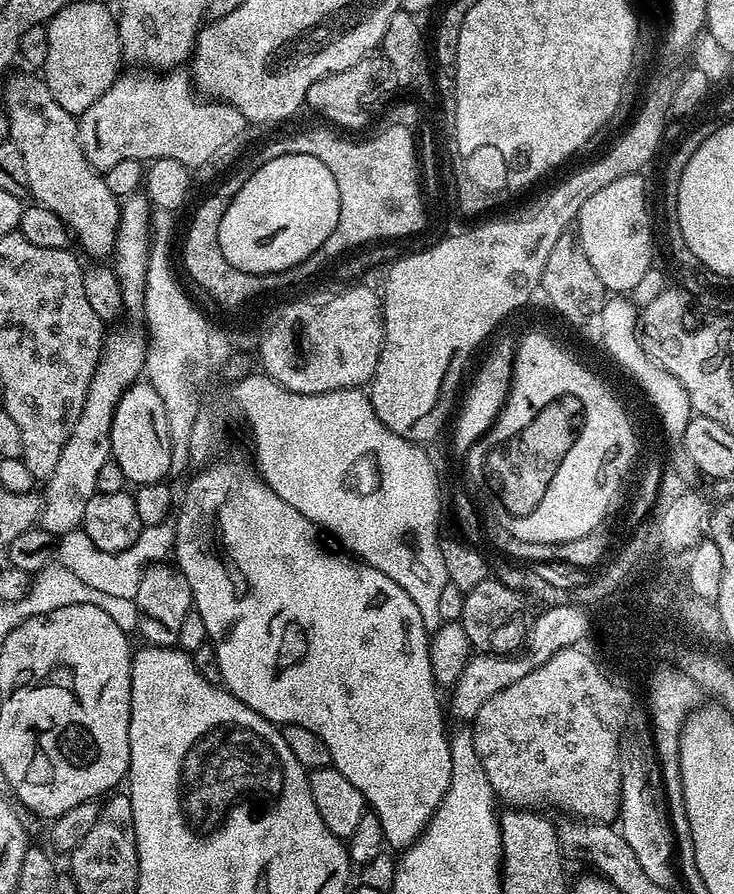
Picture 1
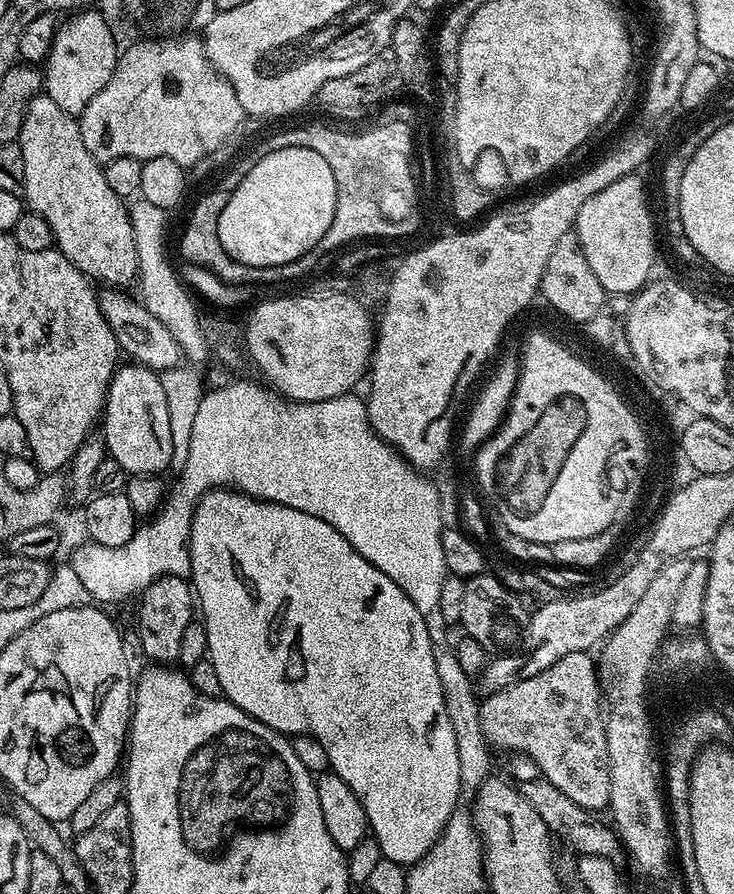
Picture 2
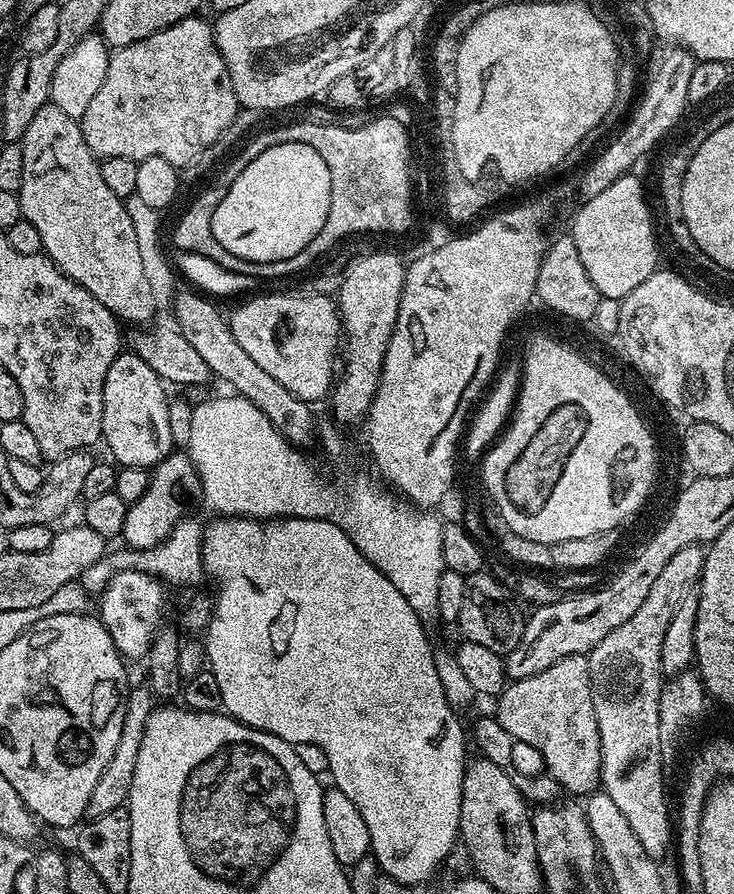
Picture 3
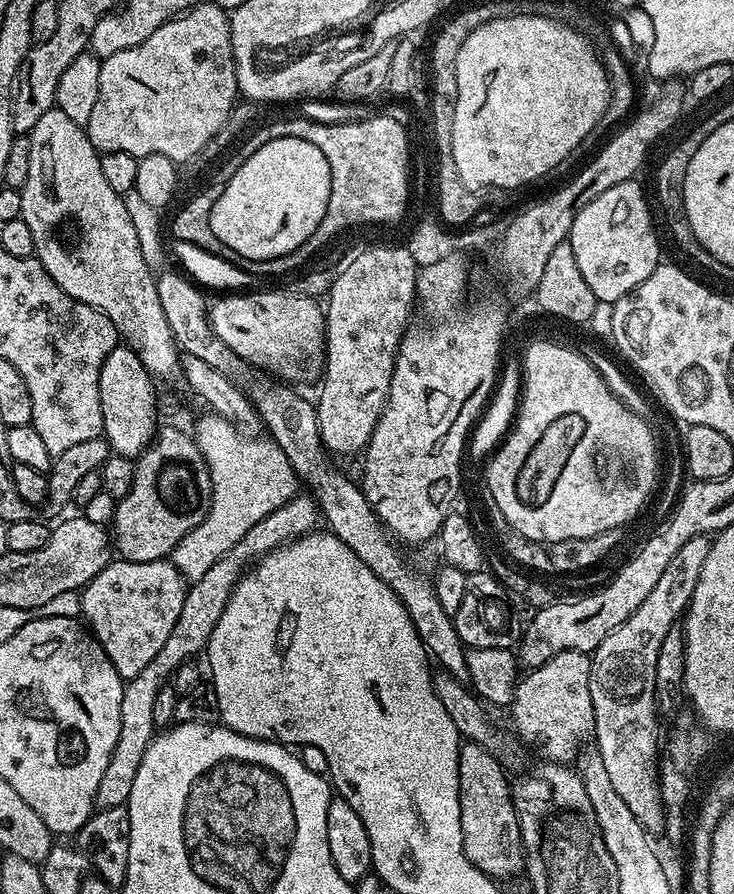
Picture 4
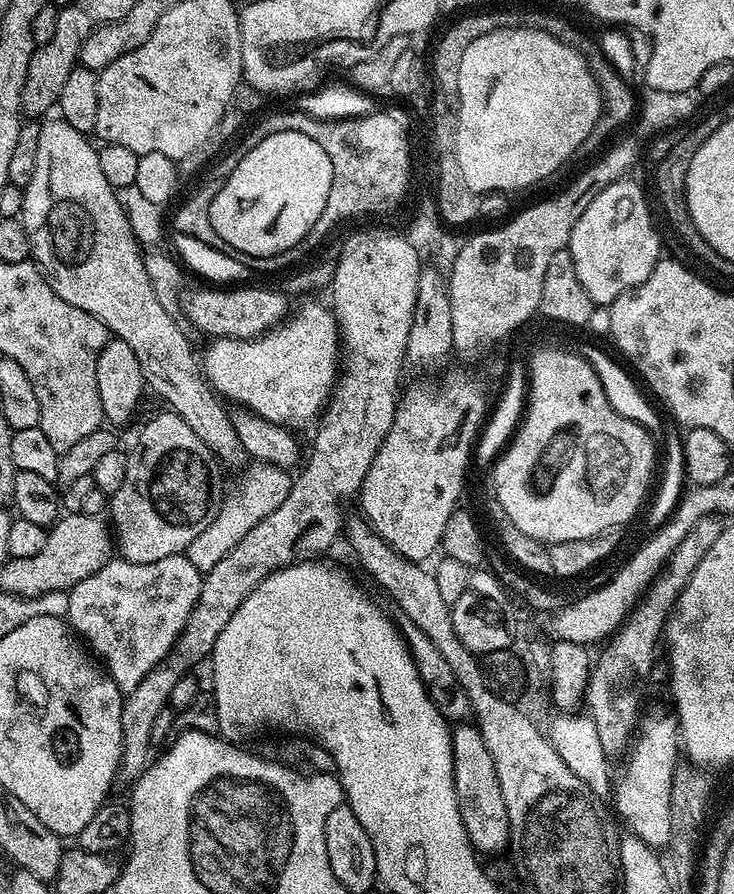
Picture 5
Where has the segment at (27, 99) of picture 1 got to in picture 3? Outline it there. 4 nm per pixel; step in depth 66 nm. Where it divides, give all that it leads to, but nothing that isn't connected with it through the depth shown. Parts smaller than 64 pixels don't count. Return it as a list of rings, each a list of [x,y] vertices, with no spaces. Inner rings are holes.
[[[49,102],[42,106],[42,110],[38,110],[36,120],[30,122],[24,139],[19,143],[22,146],[24,167],[22,186],[18,193],[22,217],[31,222],[34,230],[38,230],[43,251],[70,279],[90,290],[90,294],[94,294],[94,298],[98,298],[106,310],[114,313],[117,320],[129,320],[132,326],[147,325],[153,319],[152,311],[157,311],[158,305],[152,296],[150,282],[146,282],[146,274],[142,270],[134,225],[130,222],[125,201],[106,187],[100,160],[92,153],[90,146],[86,146],[79,119],[58,110],[58,106]]]

